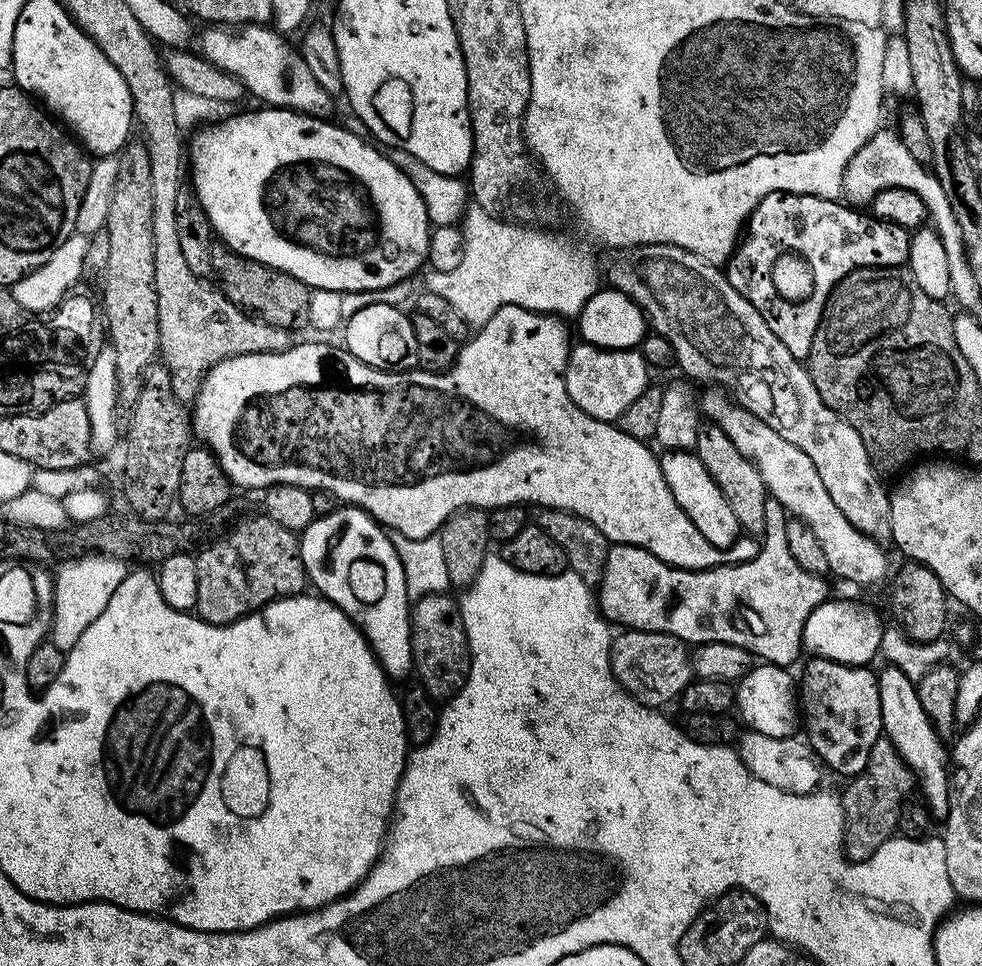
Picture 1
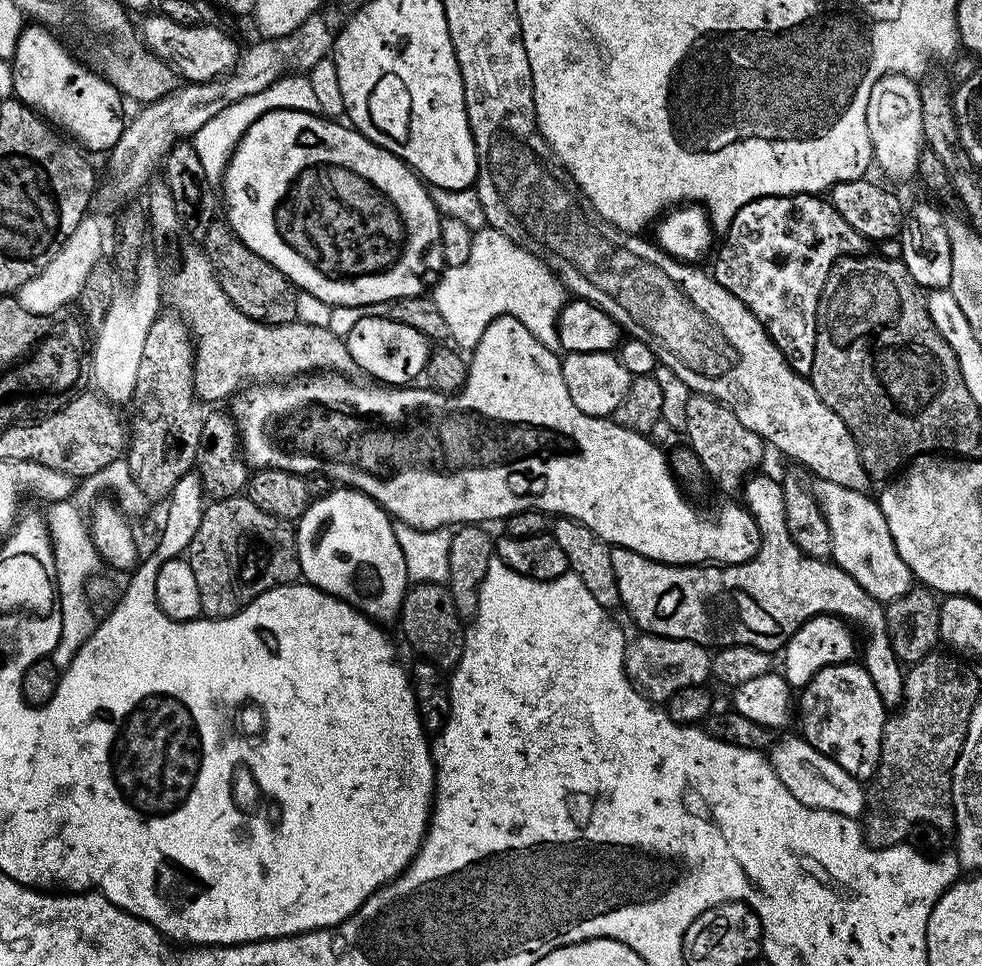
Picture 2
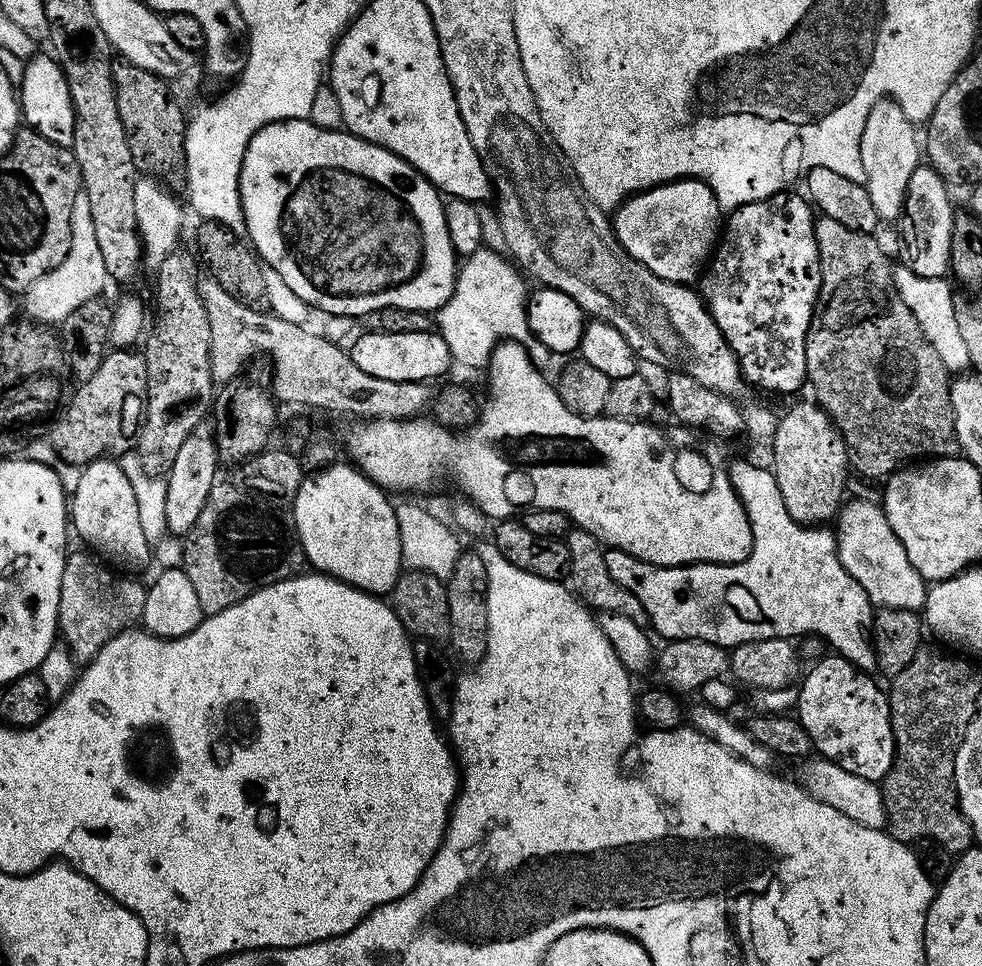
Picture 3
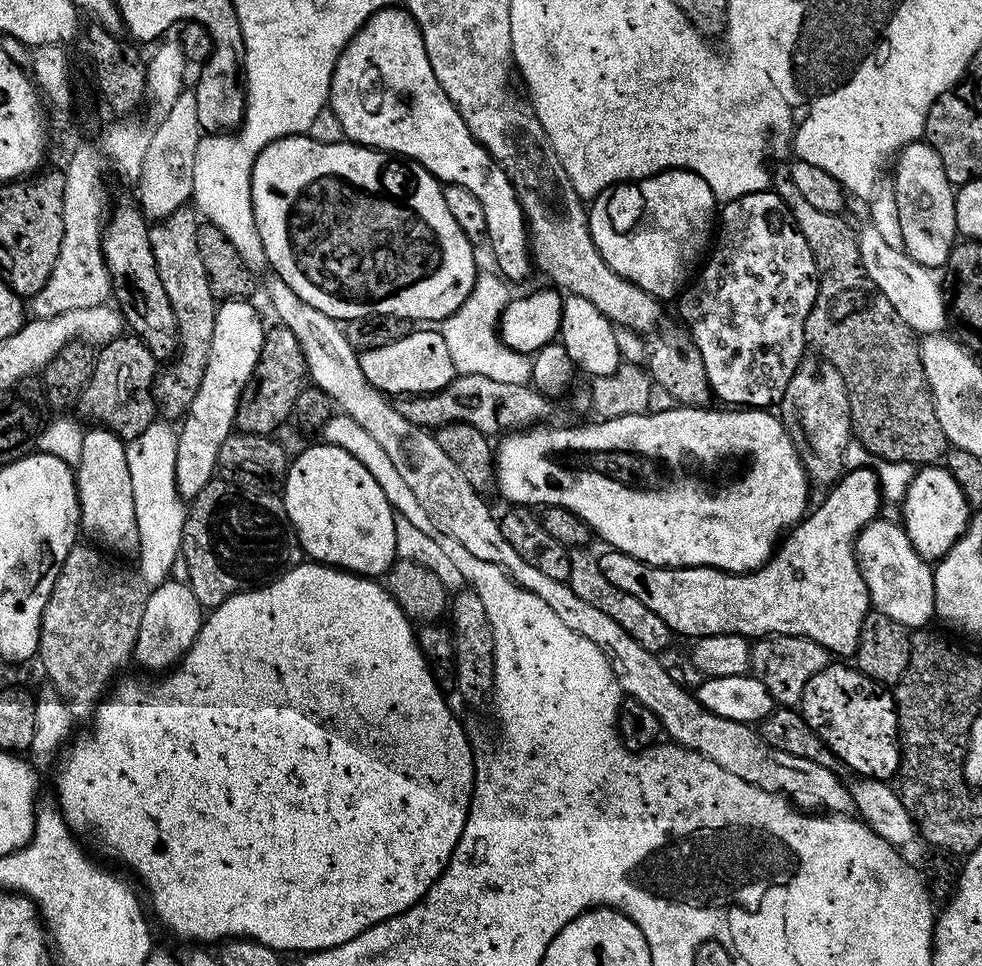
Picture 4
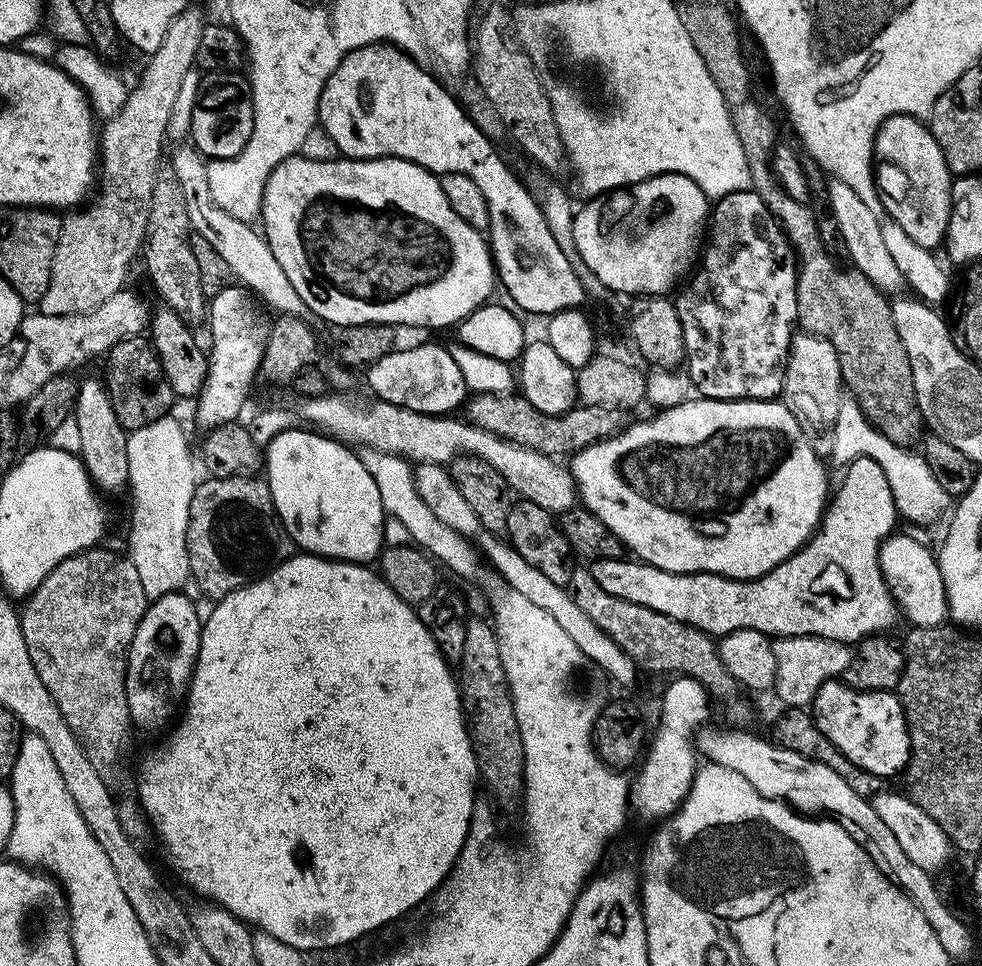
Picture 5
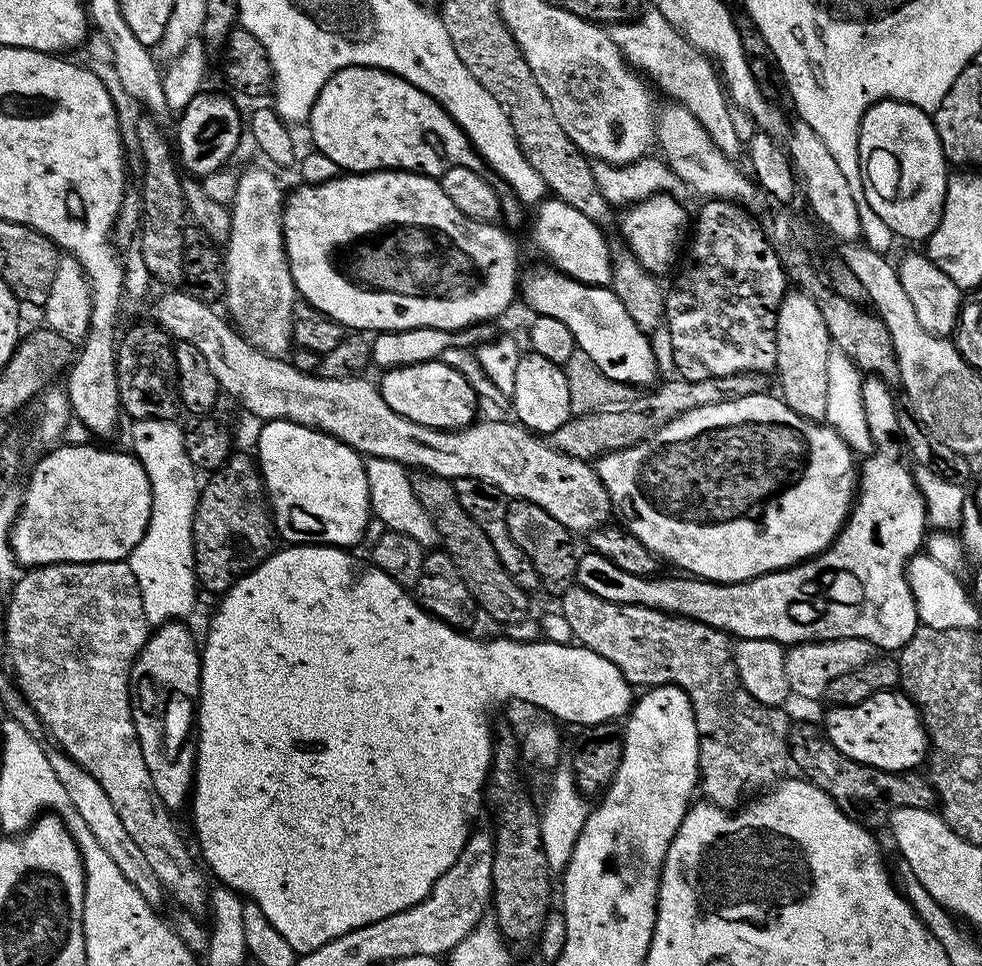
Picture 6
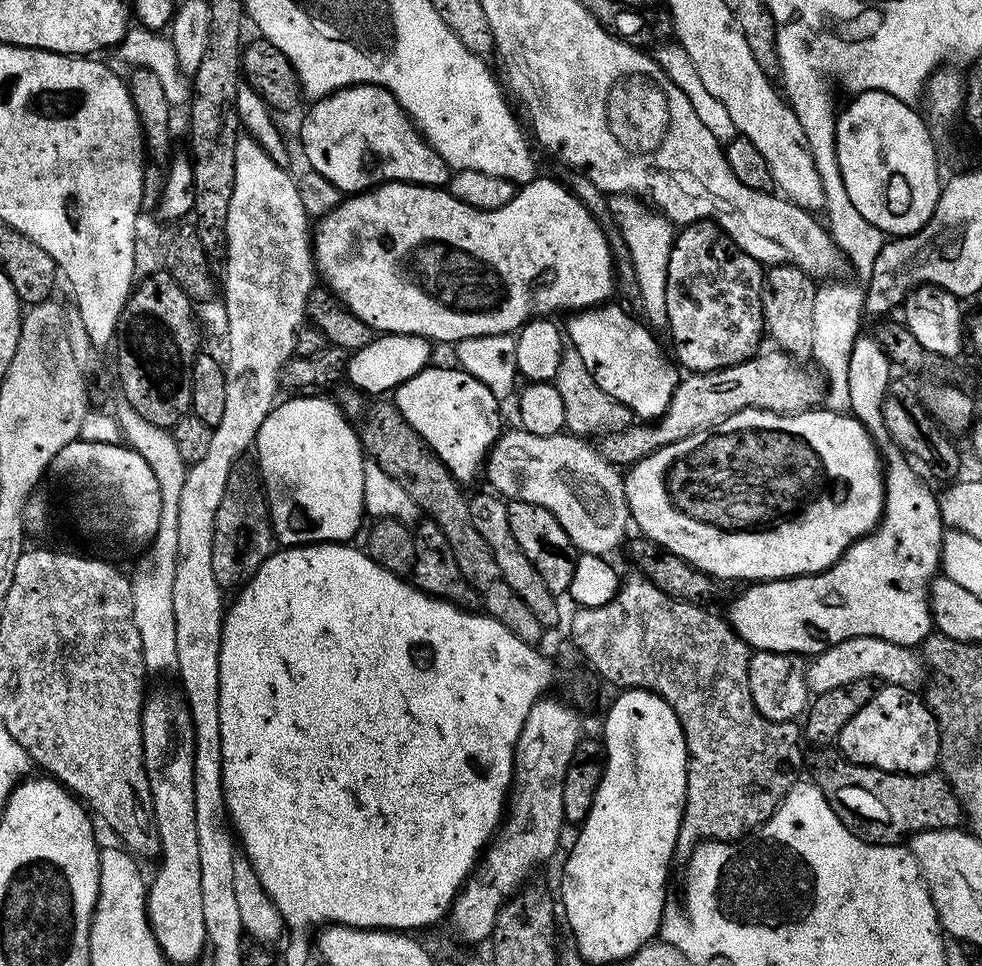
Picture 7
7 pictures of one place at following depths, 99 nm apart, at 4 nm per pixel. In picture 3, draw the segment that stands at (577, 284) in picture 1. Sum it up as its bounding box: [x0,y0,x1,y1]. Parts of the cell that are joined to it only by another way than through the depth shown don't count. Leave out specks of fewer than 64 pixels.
[434,247,529,369]

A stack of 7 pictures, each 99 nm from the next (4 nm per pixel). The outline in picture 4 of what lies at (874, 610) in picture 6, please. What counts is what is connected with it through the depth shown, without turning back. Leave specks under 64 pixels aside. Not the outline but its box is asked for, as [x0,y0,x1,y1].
[598,466,882,658]

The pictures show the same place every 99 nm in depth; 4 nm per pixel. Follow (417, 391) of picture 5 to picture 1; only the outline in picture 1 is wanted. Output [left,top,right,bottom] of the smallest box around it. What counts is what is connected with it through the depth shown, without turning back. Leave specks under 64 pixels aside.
[343,305,418,372]

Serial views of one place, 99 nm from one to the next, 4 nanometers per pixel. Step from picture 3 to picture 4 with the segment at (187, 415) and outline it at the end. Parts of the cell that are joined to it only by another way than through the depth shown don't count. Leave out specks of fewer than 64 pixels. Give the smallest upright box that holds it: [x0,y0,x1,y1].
[148,206,218,422]

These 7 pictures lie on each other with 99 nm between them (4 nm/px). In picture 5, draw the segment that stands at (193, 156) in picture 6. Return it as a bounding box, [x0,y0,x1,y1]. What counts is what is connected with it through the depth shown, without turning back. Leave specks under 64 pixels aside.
[189,71,254,160]

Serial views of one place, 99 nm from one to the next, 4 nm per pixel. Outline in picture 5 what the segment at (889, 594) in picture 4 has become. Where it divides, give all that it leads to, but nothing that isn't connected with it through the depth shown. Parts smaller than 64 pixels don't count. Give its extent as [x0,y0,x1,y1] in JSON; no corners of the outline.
[880,534,948,628]

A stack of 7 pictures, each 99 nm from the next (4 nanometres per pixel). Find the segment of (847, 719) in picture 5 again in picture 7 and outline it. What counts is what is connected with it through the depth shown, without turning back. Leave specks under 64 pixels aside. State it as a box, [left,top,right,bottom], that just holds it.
[838,684,940,772]

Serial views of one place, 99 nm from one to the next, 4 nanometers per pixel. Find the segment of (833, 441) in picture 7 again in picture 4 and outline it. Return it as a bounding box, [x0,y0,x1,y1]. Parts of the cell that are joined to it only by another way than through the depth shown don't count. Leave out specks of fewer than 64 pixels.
[494,406,810,572]

